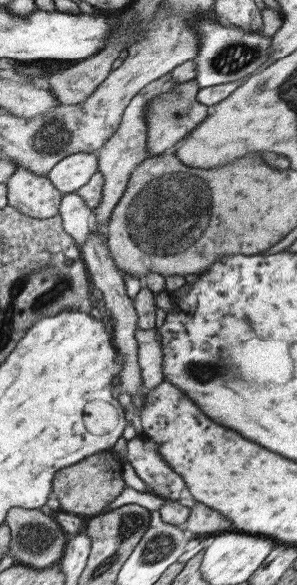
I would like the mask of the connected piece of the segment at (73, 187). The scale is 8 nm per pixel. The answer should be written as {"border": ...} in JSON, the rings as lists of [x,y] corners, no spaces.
{"border":[[[79,152],[57,162],[47,174],[50,182],[63,194],[76,192],[98,171],[97,152]]]}

